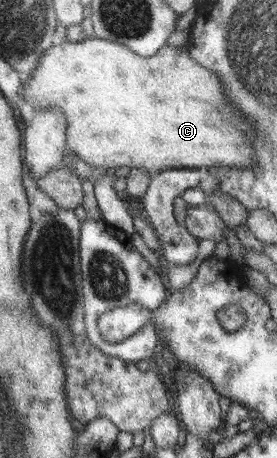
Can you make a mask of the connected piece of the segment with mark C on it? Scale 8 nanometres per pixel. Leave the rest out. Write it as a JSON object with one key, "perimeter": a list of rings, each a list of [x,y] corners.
{"perimeter":[[[87,38],[82,42],[66,41],[61,46],[53,46],[44,50],[36,68],[25,80],[23,88],[25,102],[32,106],[34,113],[50,109],[50,107],[60,109],[64,113],[66,121],[68,121],[66,129],[68,129],[68,149],[70,153],[90,166],[104,168],[105,171],[118,168],[118,166],[146,168],[146,171],[156,174],[169,169],[198,169],[202,166],[206,166],[208,169],[210,167],[248,168],[253,167],[256,161],[256,136],[258,134],[252,132],[252,128],[248,126],[248,122],[240,114],[230,112],[232,106],[226,104],[226,98],[229,98],[229,96],[224,96],[225,84],[221,84],[221,77],[217,76],[217,72],[213,72],[212,68],[206,68],[198,63],[187,49],[170,47],[166,44],[156,55],[144,57],[138,56],[133,49],[128,48],[126,45],[113,41],[91,38]]]}

